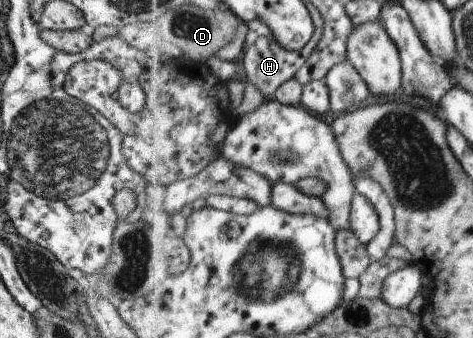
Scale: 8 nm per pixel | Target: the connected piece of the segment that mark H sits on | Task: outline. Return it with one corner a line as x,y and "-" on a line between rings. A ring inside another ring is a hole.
260,19
252,21
248,24
249,31
247,33
246,43
244,43
245,54
241,60
241,70
245,81
251,83
262,95
265,100
272,100
276,95
276,91
289,79
292,79
298,73
298,69
308,61
312,55
311,48
300,49
298,51
288,51
276,41
274,31
270,29

